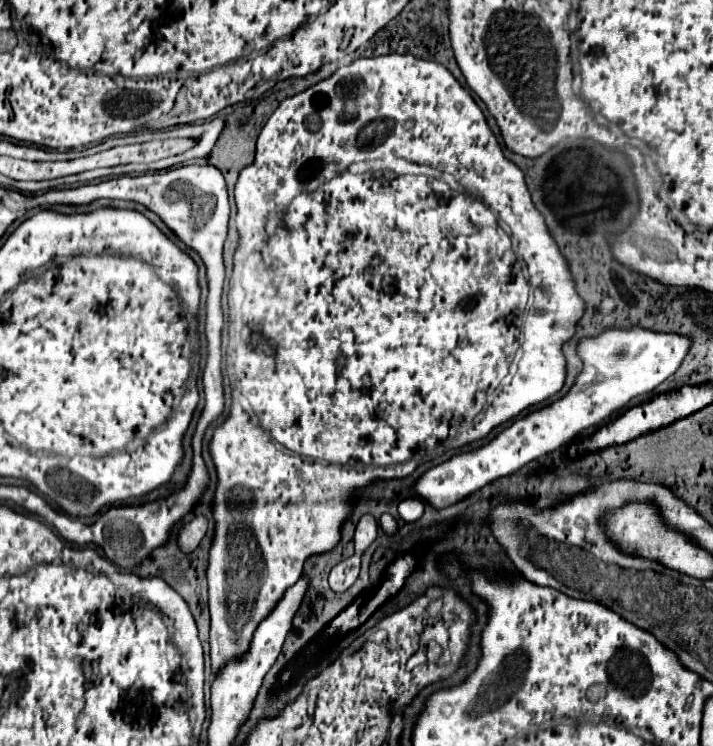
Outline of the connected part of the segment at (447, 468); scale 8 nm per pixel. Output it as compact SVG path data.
M604 327L604 333L600 331L598 335L592 335L592 339L580 339L578 345L576 345L576 353L582 359L584 369L578 373L574 385L570 387L570 391L564 397L556 399L554 403L550 403L542 409L536 409L536 411L528 413L526 417L514 419L512 425L504 427L486 445L480 445L472 451L456 453L452 459L428 469L414 483L412 489L422 499L426 499L430 505L434 505L436 509L444 509L448 505L454 505L456 501L460 501L460 499L468 497L470 493L482 489L486 483L492 483L498 477L506 477L506 475L518 471L520 467L524 467L526 463L530 463L532 459L538 459L540 455L558 449L562 443L574 439L576 433L582 431L584 427L592 427L592 425L600 423L604 417L608 417L612 411L622 409L632 397L642 395L646 391L652 391L656 385L660 385L662 381L666 381L670 375L676 373L676 369L682 365L684 357L688 355L692 343L694 341L688 335L664 333L664 331L644 331L644 327Z

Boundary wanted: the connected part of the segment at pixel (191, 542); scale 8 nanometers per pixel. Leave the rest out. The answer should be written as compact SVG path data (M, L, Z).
M204 515L194 517L192 521L184 523L178 529L178 545L182 551L194 551L198 547L198 543L202 541L202 537L206 535L208 529L208 519Z

